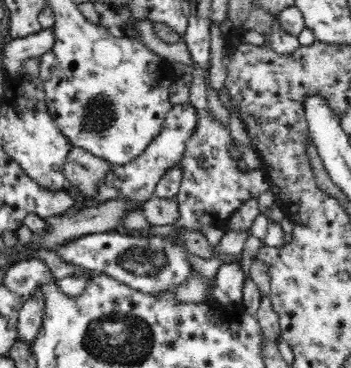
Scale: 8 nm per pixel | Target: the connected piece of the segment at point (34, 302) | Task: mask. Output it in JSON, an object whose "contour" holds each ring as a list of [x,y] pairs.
{"contour":[[[39,289],[31,293],[31,297],[23,300],[18,315],[18,337],[27,343],[32,343],[41,329],[45,313],[44,293]]]}

